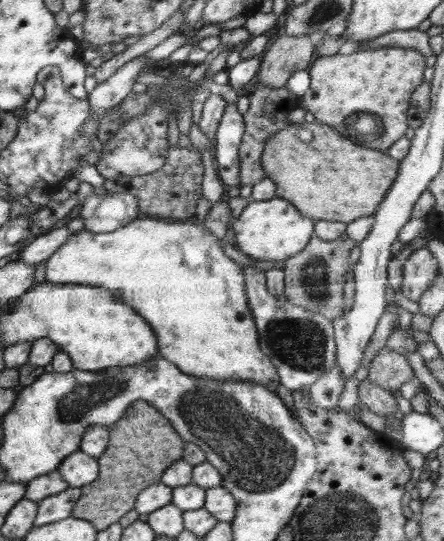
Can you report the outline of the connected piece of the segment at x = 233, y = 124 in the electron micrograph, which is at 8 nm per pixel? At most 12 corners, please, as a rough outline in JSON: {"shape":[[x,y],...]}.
{"shape":[[229,105],[212,148],[225,187],[241,184],[242,114]]}

